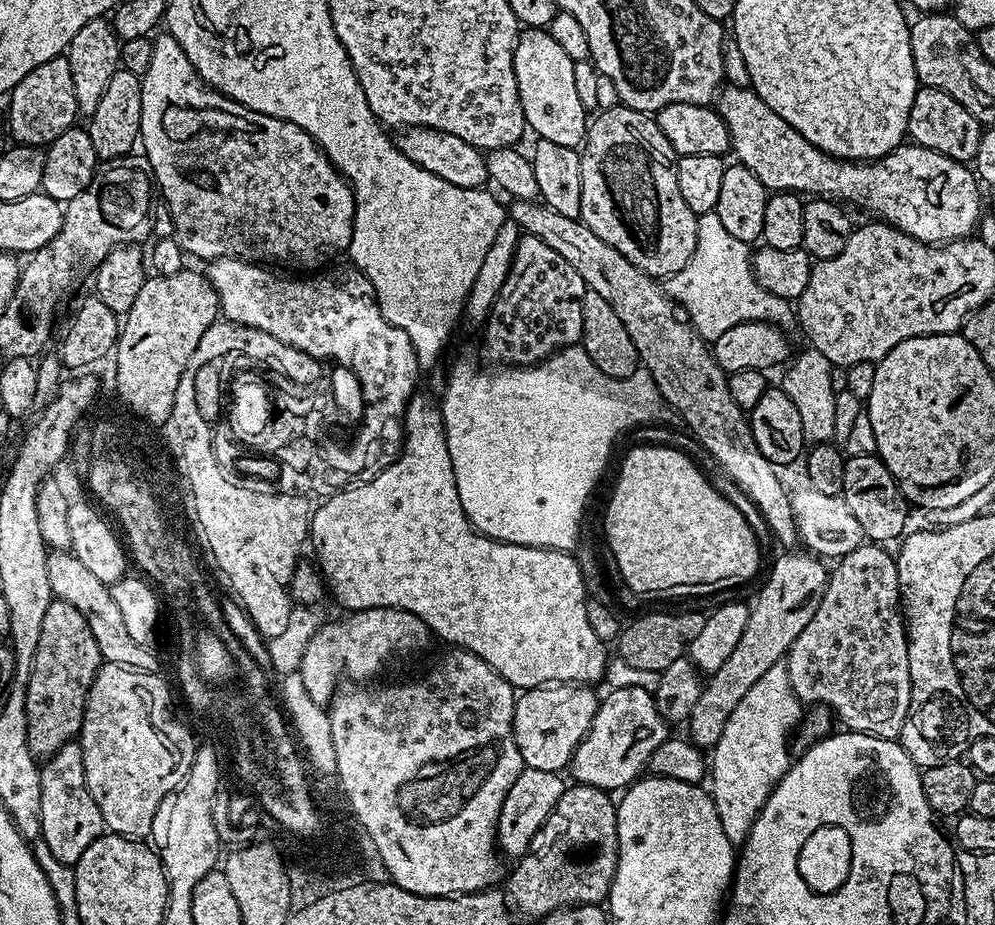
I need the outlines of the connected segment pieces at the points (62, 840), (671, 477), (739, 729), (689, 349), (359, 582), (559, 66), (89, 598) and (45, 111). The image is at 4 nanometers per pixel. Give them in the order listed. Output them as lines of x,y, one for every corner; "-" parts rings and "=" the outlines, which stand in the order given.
79,743
63,744
60,749
43,761
40,770
42,810
40,811
40,836
42,843
50,846
50,854
58,862
75,866
90,846
105,831
104,819
98,810
98,802
90,798
86,786
86,774
82,766
82,750
=
640,444
624,456
620,464
620,473
616,476
616,485
612,488
612,497
608,500
608,509
604,512
604,532
608,535
608,548
612,551
612,560
624,579
624,584
632,592
668,592
671,588
696,588
699,584
720,584
723,580
748,580
760,568
760,548
756,545
756,536
748,525
748,520
700,473
700,468
684,452
676,448
667,448
664,444
=
787,663
770,666
746,698
738,702
722,738
718,738
710,752
710,795
716,804
718,818
722,818
722,830
733,845
743,845
748,831
756,820
762,806
775,790
776,783
787,774
790,767
790,733
801,723
802,705
794,694
=
539,199
534,200
512,200
510,204
510,219
520,228
521,233
542,238
550,250
562,254
578,274
582,274
582,282
587,291
606,298
606,303
618,314
622,326
626,326
626,334
630,334
634,342
634,350
638,350
640,363
647,372
654,378
662,398
673,410
673,413
684,419
684,424
696,435
696,440
720,463
720,468
748,495
748,500
764,515
768,528
784,544
796,544
796,523
792,517
792,502
789,489
784,489
780,481
777,465
772,464
764,455
752,437
750,420
745,413
741,412
738,402
730,398
730,386
728,385
728,373
724,372
715,358
712,357
712,349
709,341
699,336
697,329
686,319
685,313
678,310
676,301
668,297
668,293
653,277
647,276
634,262
630,262
610,242
602,242
590,226
586,226
581,219
565,218
558,214
550,206
546,206
=
420,394
413,395
412,399
408,401
408,409
404,412
404,419
402,421
402,447
395,457
396,460
389,468
384,468
377,474
373,480
368,480
365,484
360,484
357,488
352,486
345,487
343,490
333,492
321,503
320,509
313,511
310,516
310,548
316,551
316,557
314,557
315,563
318,565
321,576
326,581
327,591
330,596
333,596
338,603
344,607
344,610
351,610
354,612
361,612
367,608
401,608
406,610
410,614
414,614
418,618
422,618
422,622
426,622
428,629
433,632
437,637
441,636
444,640
453,640
457,649
472,652
478,658
482,658
491,668
498,674
502,674
502,678
506,678
506,682
510,682
513,688
517,690
525,690
529,688
539,688
540,685
581,685
581,686
596,686
596,683
605,679
605,672
607,670
607,664
610,659
609,653
604,653
606,648
605,641
598,638
598,634
594,634
594,629
591,628
589,620
586,618
586,606
590,599
589,593
586,591
586,585
584,583
584,574
580,571
580,562
575,555
567,552
555,552
552,548
531,548
530,546
522,546
521,544
503,544
501,540
491,540
489,536
481,536
475,528
472,527
471,522
466,518
466,514
462,510
462,502
458,498
458,486
456,485
456,479
454,478
454,466
450,462
450,450
446,446
446,434
444,433
444,413
436,404
431,400
431,395
420,396
=
524,28
517,35
514,50
514,78
518,82
518,98
522,102
524,122
529,129
537,133
539,139
558,142
558,146
570,146
579,149
583,145
586,135
586,110
582,106
582,98
578,98
578,89
574,83
574,66
576,61
565,54
562,46
550,38
547,30
542,28
=
49,551
48,570
53,597
70,602
70,606
74,606
74,610
78,610
78,614
86,618
86,626
90,626
90,634
94,634
94,642
98,642
100,659
103,663
136,668
140,672
159,673
161,671
160,660
152,653
153,649
130,638
122,613
114,603
111,587
103,584
91,570
86,570
86,566
82,566
82,562
78,562
78,558
73,556
71,551
=
61,54
42,62
18,86
14,86
7,97
8,128
12,131
12,140
17,144
29,144
35,148
44,148
58,138
67,128
73,127
78,120
78,102
74,98
74,74
70,74
70,62
67,55

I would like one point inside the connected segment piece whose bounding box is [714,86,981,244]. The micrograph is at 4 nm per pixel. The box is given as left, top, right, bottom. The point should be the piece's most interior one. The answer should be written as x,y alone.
926,195

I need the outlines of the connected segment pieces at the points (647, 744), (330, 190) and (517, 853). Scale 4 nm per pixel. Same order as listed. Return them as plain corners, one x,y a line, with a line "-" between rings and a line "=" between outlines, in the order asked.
638,686
611,689
609,696
599,701
587,736
577,746
572,756
570,771
578,784
590,784
595,788
627,789
645,775
650,758
662,742
669,739
669,725
658,714
656,697
=
171,34
157,35
152,40
150,54
150,70
141,79
142,86
142,122
140,123
140,140
142,141
143,155
148,161
148,167
158,185
158,192
162,195
163,203
172,211
174,239
183,246
189,257
197,256
203,262
220,260
223,256
235,256
238,260
253,262
267,262
272,266
285,264
288,270
320,270
325,267
336,255
347,253
352,241
352,227
356,213
356,199
352,193
352,186
336,171
336,167
328,160
324,149
318,147
316,140
306,134
294,122
286,122
282,118
274,118
270,114
262,114
258,110
250,110
229,96
224,96
216,88
209,88
203,78
194,70
190,58
178,46
178,42
=
524,767
518,774
514,786
510,786
502,802
502,810
496,823
496,842
499,851
505,857
519,858
528,855
534,841
547,825
558,798
562,798
566,787
566,781
562,777
564,776
560,772
536,770
530,767

